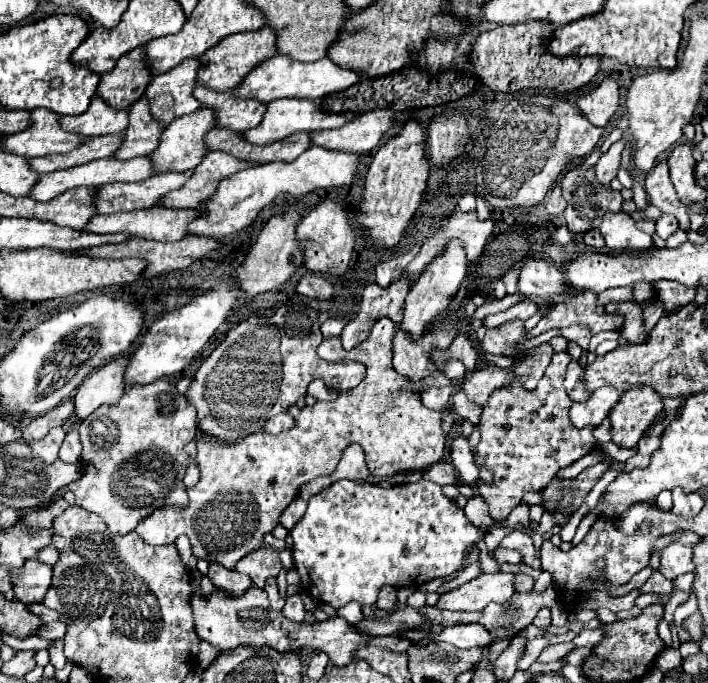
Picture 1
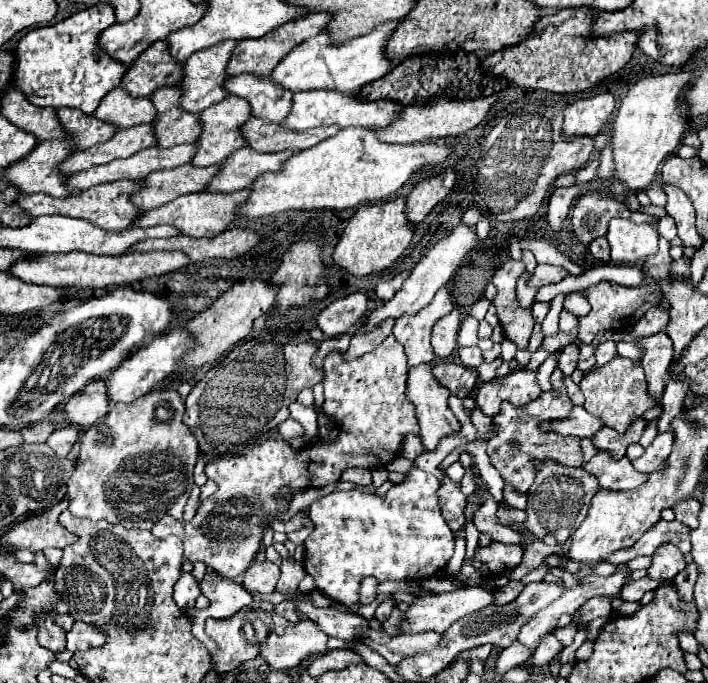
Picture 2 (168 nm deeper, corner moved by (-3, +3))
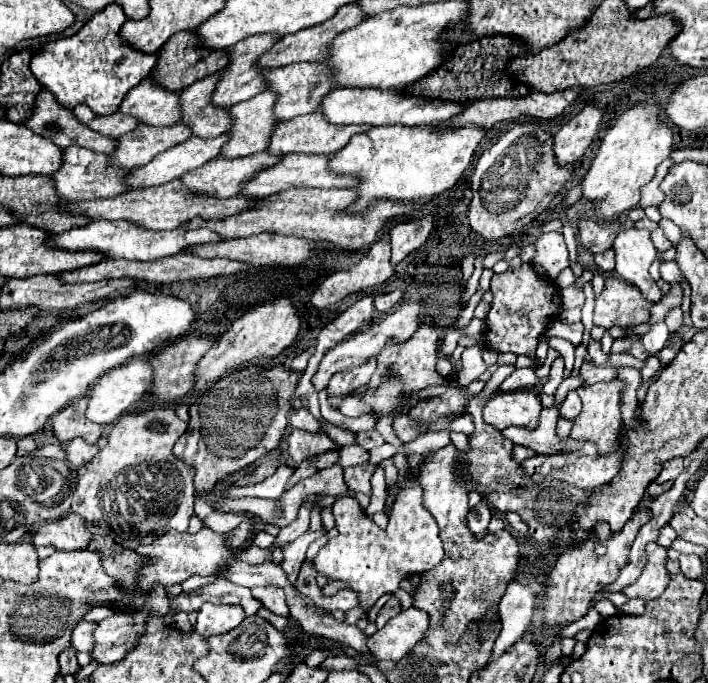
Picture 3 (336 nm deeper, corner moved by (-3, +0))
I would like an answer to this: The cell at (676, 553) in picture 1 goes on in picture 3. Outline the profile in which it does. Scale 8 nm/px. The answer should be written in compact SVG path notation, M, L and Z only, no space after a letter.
M649 543L647 553L649 553L649 559L647 559L647 565L645 565L641 577L635 581L635 585L629 585L627 589L623 589L623 593L629 599L635 599L635 597L641 597L645 601L655 599L669 585L671 573L667 573L667 567L665 567L665 563L669 559L667 549L661 547L659 543Z

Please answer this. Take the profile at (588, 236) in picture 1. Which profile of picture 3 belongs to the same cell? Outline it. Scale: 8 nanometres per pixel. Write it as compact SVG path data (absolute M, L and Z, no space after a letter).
M607 249L607 251L599 253L599 255L595 255L595 265L597 265L601 271L611 273L611 271L615 269L615 257L613 257L613 251Z

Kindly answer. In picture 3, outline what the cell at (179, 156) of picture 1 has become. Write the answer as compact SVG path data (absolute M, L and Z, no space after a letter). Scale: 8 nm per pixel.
M263 91L229 109L231 129L227 133L231 133L231 137L219 157L243 157L267 149L273 125L277 123L273 101L275 93Z

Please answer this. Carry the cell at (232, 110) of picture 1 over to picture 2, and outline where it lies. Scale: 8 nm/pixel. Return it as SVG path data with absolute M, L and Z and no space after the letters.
M239 74L227 80L229 94L241 96L251 104L253 116L267 118L271 122L285 122L291 112L293 92L279 86L271 80L271 76L255 76L255 74Z

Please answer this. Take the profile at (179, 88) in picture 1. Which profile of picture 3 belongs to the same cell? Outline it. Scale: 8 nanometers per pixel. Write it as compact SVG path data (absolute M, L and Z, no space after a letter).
M253 35L253 37L247 37L237 45L237 49L229 49L227 57L229 57L229 63L227 63L227 69L221 69L221 77L215 85L215 91L211 95L211 103L215 107L231 107L239 101L245 101L253 95L257 95L259 91L265 91L265 83L263 83L263 71L255 67L255 61L259 55L263 55L265 51L269 51L273 47L273 43L277 41L279 37L277 35Z

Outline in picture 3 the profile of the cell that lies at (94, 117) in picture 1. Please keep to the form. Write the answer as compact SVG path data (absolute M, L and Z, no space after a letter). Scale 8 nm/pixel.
M143 79L127 93L123 103L119 105L119 111L133 115L139 123L155 125L155 127L175 125L181 117L179 95L161 89L147 79Z

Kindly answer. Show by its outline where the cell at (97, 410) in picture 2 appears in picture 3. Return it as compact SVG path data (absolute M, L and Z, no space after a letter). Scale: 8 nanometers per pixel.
M87 397L73 401L71 405L61 409L59 413L55 413L53 431L59 441L69 441L73 437L81 437L87 443L95 443L101 437L103 427L89 421L85 417L85 409L87 409Z

